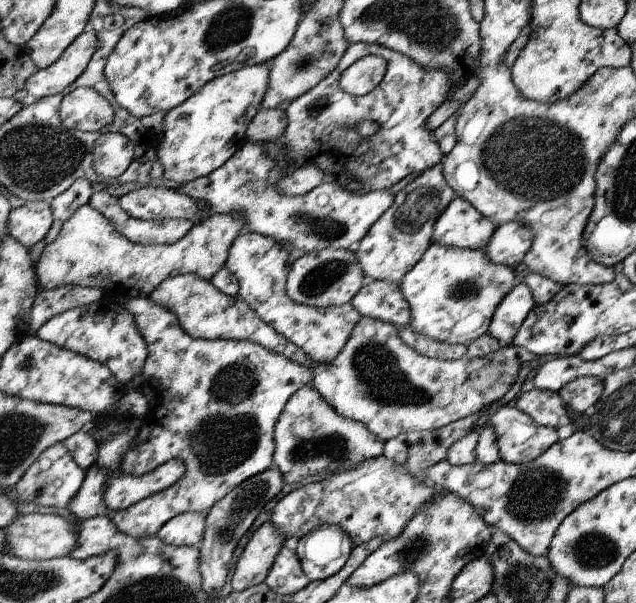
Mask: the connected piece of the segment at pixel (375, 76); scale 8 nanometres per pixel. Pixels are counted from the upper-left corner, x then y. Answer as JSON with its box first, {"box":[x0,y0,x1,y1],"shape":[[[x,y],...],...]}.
{"box":[341,55,388,95],"shape":[[[365,55],[348,67],[341,78],[341,87],[352,95],[373,91],[385,78],[388,61],[380,55]]]}

